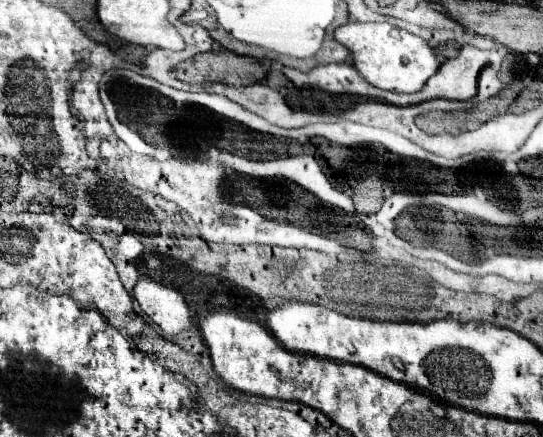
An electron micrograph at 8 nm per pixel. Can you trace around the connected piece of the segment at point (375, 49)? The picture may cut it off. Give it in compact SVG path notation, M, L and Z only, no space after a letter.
M347 22L335 30L335 40L349 48L355 68L361 72L361 76L365 76L369 84L391 92L419 92L441 66L435 50L429 46L427 40L403 28L391 26L389 22Z

